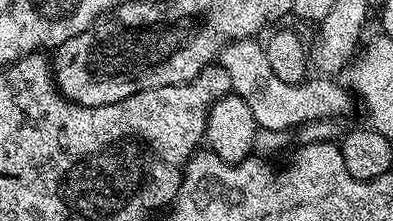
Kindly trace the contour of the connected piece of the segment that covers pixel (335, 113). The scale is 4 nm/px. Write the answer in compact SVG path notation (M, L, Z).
M259 39L233 40L224 47L218 57L219 63L230 74L232 92L250 106L250 114L254 114L257 128L288 132L295 130L307 120L327 120L344 116L352 108L353 93L335 84L332 78L305 79L303 84L282 82L274 70L270 70L270 62L266 59L266 50Z

